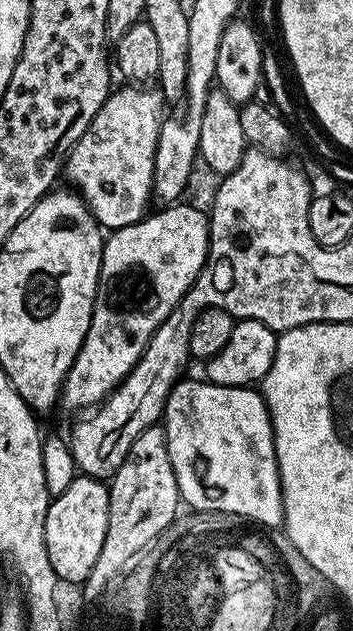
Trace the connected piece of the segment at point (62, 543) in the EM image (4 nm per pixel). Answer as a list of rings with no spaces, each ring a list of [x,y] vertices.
[[[77,475],[77,478],[62,491],[61,494],[54,496],[49,502],[47,511],[47,523],[45,524],[45,538],[47,539],[47,559],[51,559],[51,567],[55,571],[58,582],[65,583],[70,581],[71,584],[80,586],[91,575],[91,567],[95,567],[95,559],[99,559],[99,551],[103,551],[103,539],[107,535],[107,515],[109,514],[109,487],[104,480],[95,477],[86,477]]]

